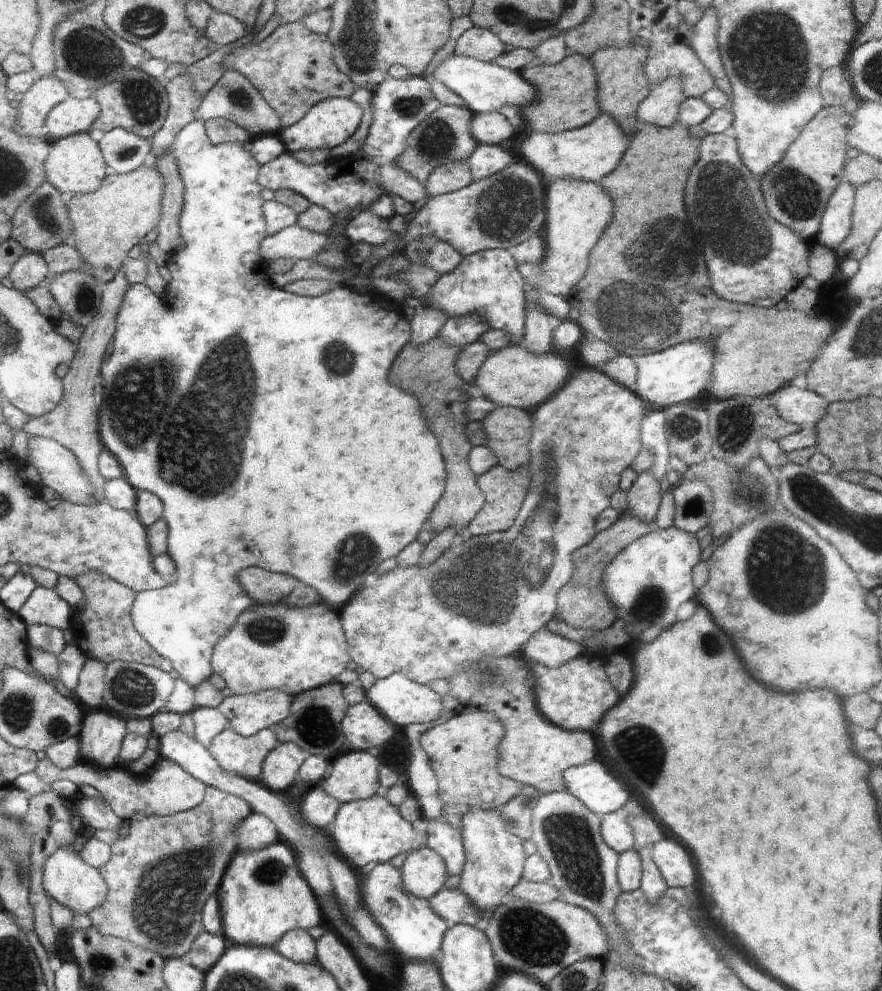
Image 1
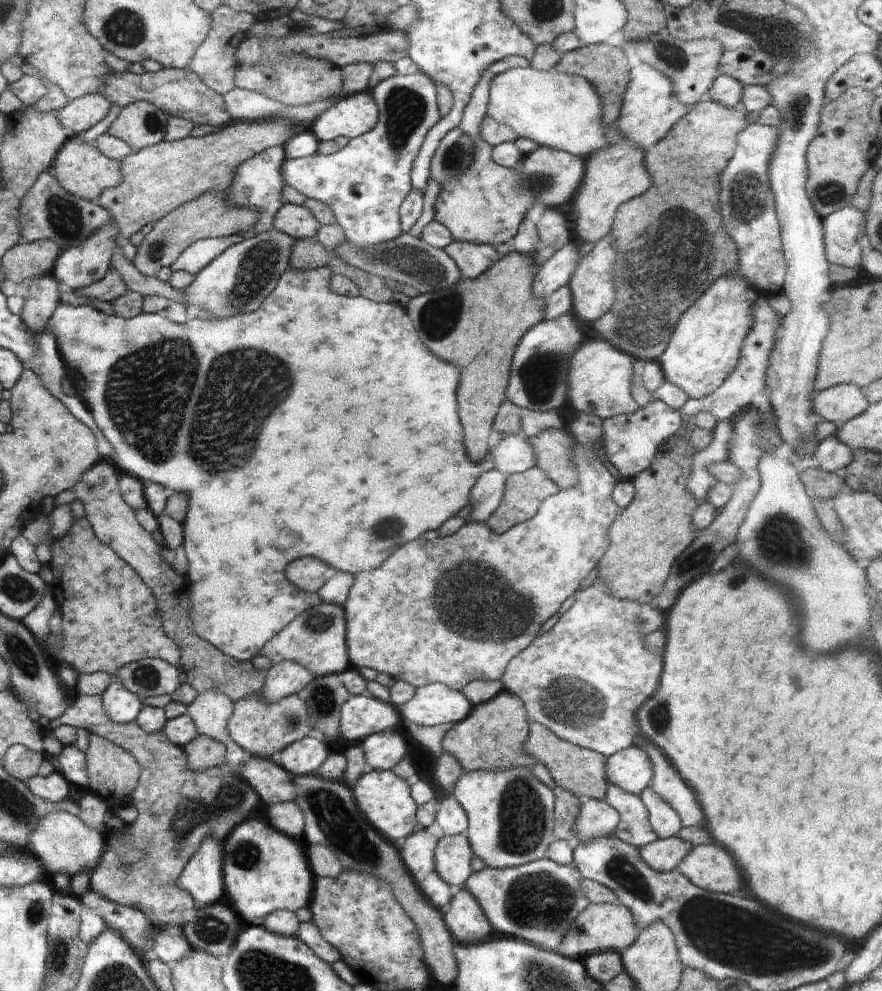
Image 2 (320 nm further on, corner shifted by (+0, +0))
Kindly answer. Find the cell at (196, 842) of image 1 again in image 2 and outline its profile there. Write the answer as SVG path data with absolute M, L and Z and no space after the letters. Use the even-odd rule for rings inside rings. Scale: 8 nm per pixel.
M78 694L73 705L49 724L52 731L70 725L108 739L129 750L141 768L130 798L138 810L138 818L126 832L111 831L112 834L104 835L108 854L104 851L99 866L93 870L90 889L116 904L140 906L156 929L181 931L195 906L188 892L174 886L180 872L206 836L212 833L225 840L234 826L250 819L261 798L246 779L225 767L191 769L185 750L170 742L163 730L149 733L136 720L124 724L114 722L103 707L101 696Z

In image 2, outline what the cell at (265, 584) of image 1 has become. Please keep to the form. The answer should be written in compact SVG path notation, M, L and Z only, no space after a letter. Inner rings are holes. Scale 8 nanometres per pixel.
M300 558L288 564L286 576L300 590L318 592L319 588L336 572L316 558Z

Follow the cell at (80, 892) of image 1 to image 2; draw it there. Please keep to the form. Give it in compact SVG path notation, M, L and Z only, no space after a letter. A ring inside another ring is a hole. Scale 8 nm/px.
M65 810L47 812L40 817L29 838L33 852L48 870L48 874L65 872L70 878L84 870L99 866L105 851L104 834L90 828L78 815Z

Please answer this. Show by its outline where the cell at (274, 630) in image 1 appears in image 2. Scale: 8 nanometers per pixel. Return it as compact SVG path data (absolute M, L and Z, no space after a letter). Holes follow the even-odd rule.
M322 603L302 612L288 623L276 636L273 636L258 655L270 658L272 665L282 661L294 661L311 670L316 677L327 674L340 674L348 662L346 650L346 620L342 606L332 603Z

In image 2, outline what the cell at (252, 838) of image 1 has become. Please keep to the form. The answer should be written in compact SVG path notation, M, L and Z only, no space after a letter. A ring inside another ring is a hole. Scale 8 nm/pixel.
M294 802L269 805L269 824L288 838L298 841L303 838L305 818L302 809Z

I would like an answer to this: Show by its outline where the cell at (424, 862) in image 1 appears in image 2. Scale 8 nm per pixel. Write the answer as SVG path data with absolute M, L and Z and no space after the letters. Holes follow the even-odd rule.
M466 834L444 835L435 848L435 869L448 885L464 888L473 873L470 867L473 857L473 850Z

